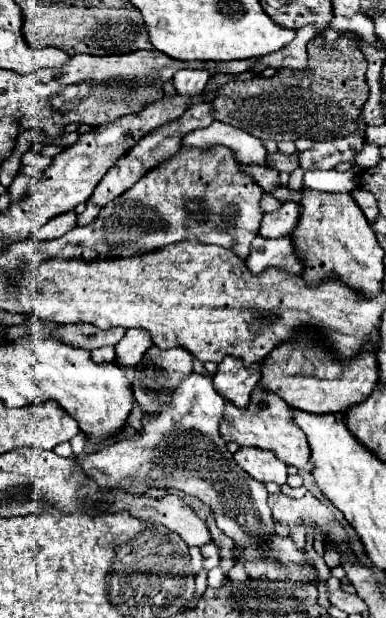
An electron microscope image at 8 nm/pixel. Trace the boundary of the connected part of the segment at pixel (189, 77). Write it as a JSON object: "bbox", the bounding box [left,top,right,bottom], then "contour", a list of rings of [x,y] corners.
{"bbox":[174,70,210,96],"contour":[[[178,70],[174,74],[174,86],[176,86],[176,92],[180,94],[196,96],[204,90],[208,78],[210,74],[204,70]]]}

